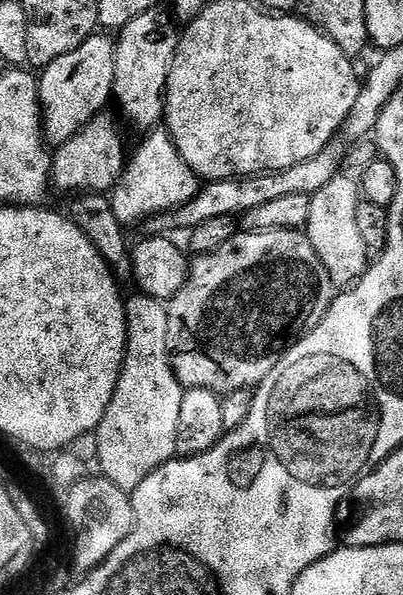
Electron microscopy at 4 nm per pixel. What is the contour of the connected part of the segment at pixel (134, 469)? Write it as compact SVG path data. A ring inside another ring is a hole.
M136 292L125 299L125 310L127 352L118 387L95 433L99 444L99 471L116 487L131 494L150 472L177 455L178 419L185 389L176 378L168 356L167 305L161 299Z

